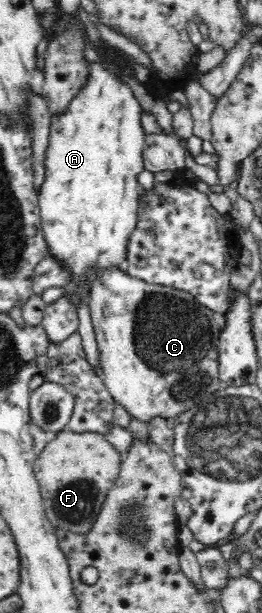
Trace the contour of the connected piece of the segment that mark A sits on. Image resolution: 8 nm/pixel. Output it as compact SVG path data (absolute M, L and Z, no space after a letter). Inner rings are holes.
M101 64L93 65L94 74L91 75L91 81L82 87L77 95L71 101L69 101L65 111L63 112L51 112L51 122L49 125L49 147L47 147L46 159L45 159L45 178L41 187L39 187L38 202L40 206L40 221L42 223L42 230L45 243L47 244L47 251L49 257L55 260L59 269L63 270L65 276L64 293L61 296L63 301L71 303L71 307L77 309L81 303L90 305L91 299L93 299L93 289L96 284L102 284L106 281L111 270L125 269L127 266L127 254L128 245L130 242L131 234L134 233L134 229L138 224L138 203L139 195L141 193L141 185L137 180L137 175L144 170L143 155L146 154L144 129L141 125L141 114L139 114L139 102L131 88L127 84L124 84L115 73L111 72Z

